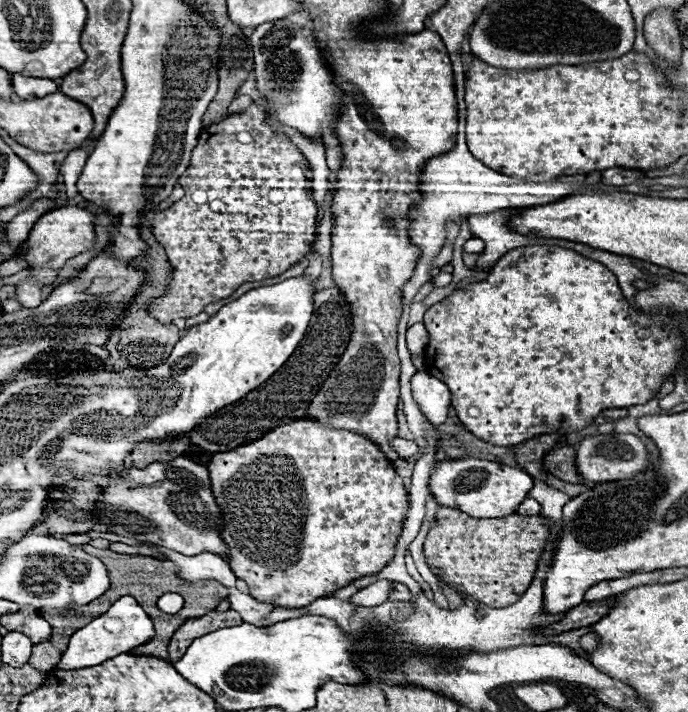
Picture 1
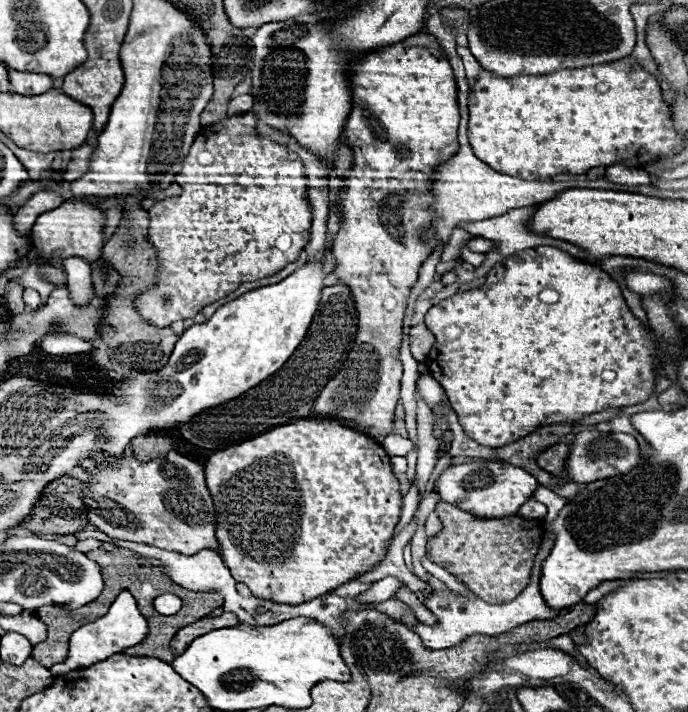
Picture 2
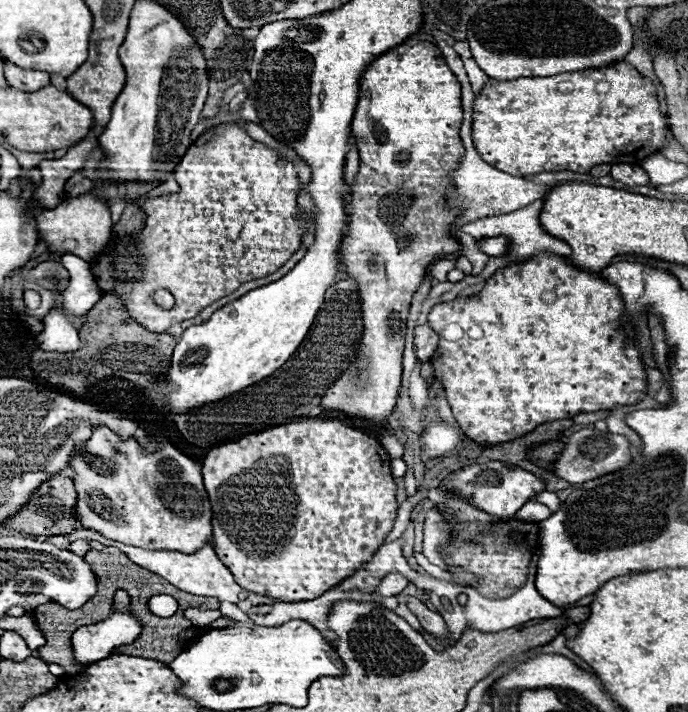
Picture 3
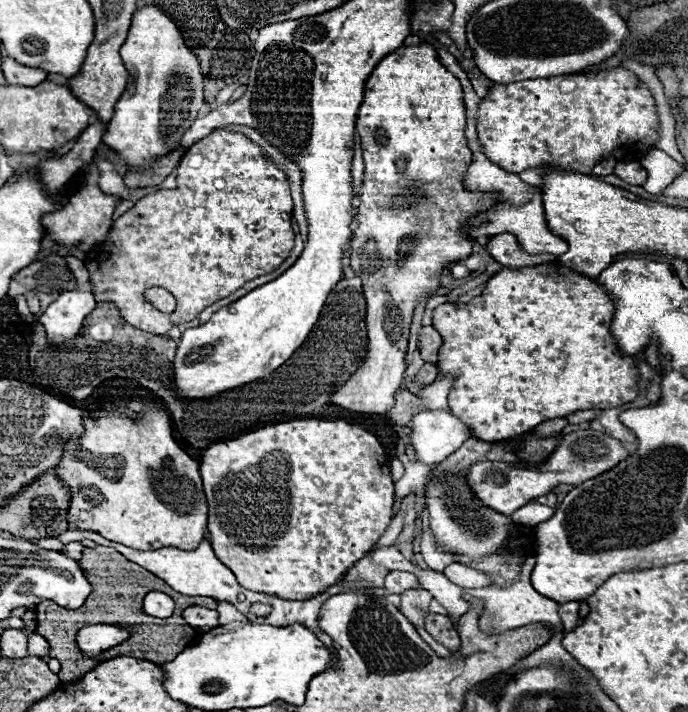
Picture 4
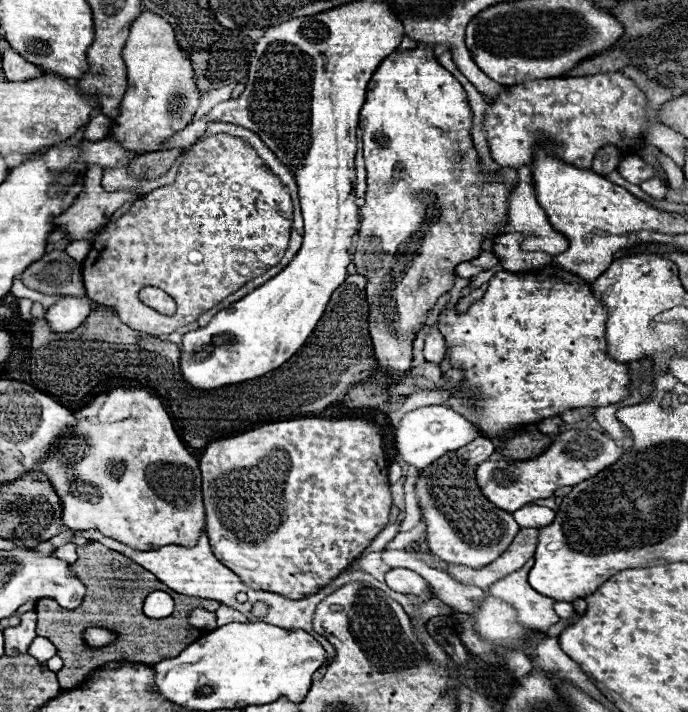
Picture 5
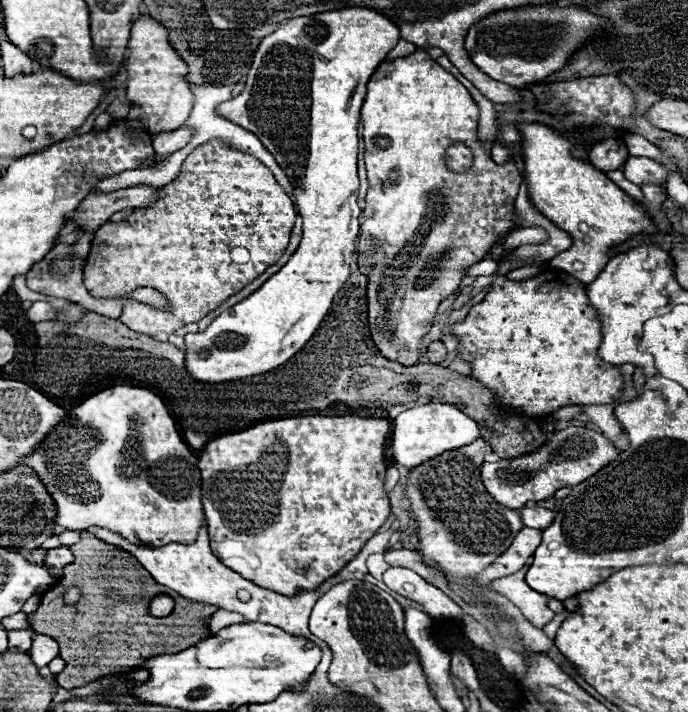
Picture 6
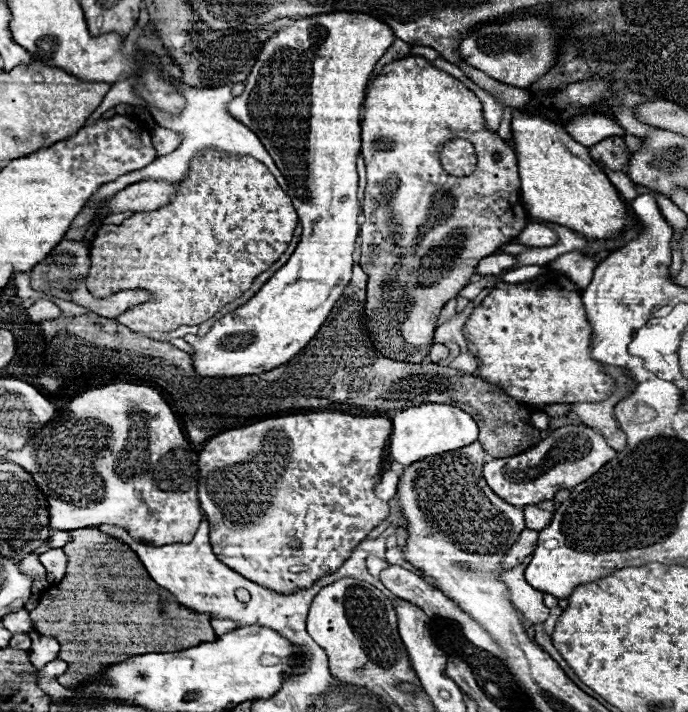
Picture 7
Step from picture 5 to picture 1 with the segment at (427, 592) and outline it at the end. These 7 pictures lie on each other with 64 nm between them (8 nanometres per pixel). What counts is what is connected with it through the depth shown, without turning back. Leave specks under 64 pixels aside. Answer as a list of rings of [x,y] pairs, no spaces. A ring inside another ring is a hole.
[[[378,580],[376,584],[370,584],[368,588],[358,590],[350,598],[350,602],[358,604],[358,606],[378,606],[378,604],[382,604],[382,602],[388,600],[388,594],[390,594],[392,586],[394,586],[392,580]]]

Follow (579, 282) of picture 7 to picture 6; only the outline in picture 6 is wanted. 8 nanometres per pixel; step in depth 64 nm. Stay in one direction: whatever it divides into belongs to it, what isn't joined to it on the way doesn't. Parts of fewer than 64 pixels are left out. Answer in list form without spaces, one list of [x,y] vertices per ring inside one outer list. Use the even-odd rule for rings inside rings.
[[[530,122],[518,124],[524,146],[524,182],[528,198],[534,208],[552,220],[558,228],[566,230],[574,238],[574,246],[550,260],[552,268],[560,268],[590,284],[608,262],[608,250],[632,234],[654,234],[654,222],[640,210],[640,206],[624,194],[604,172],[596,170],[586,158],[574,156],[570,140],[556,130]]]

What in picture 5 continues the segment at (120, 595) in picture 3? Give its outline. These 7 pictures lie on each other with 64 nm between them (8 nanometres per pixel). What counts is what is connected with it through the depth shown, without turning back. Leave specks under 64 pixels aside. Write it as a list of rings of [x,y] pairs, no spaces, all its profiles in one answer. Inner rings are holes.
[[[90,628],[90,630],[86,630],[84,638],[86,638],[86,642],[88,642],[90,646],[100,648],[100,646],[110,644],[110,642],[114,640],[114,634],[112,634],[110,630],[106,630],[106,628]]]

